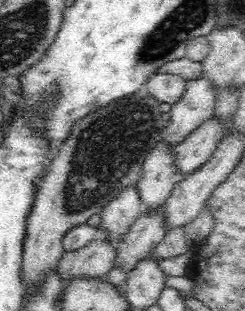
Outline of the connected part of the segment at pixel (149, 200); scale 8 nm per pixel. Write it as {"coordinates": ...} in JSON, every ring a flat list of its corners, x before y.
{"coordinates":[[159,142,145,158,141,179,135,185,140,194,142,212,152,212,157,206,163,206,175,184,183,181,173,158,173,149,174,146]]}

